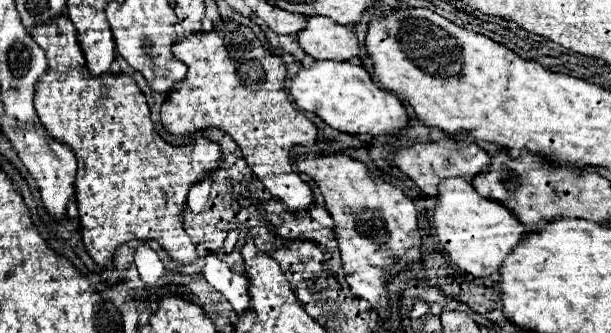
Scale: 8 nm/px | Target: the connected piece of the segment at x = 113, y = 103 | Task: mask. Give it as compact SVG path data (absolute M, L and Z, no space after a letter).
M58 16L48 24L40 24L30 30L32 38L40 48L46 50L48 68L36 82L34 108L38 112L40 124L50 132L50 136L74 152L78 160L76 172L76 202L80 212L80 228L82 240L88 254L94 262L106 270L114 268L116 250L130 242L154 240L162 244L168 252L170 260L188 266L198 260L196 246L190 242L188 234L182 228L182 212L186 206L186 196L190 188L200 182L204 176L212 174L222 164L222 150L218 144L210 140L196 140L182 146L166 144L154 130L150 120L150 110L146 104L146 96L140 92L136 82L126 74L104 74L92 76L86 70L86 60L82 56L80 44L76 40L76 30L70 18Z

